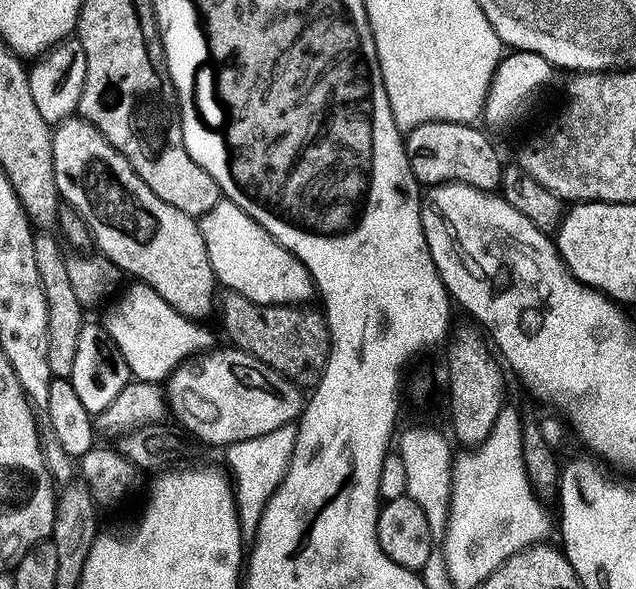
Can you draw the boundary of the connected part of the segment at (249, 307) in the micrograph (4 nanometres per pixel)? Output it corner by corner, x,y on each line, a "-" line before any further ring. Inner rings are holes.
231,291
221,292
218,297
218,313
220,309
227,340
301,387
315,387
322,379
332,346
323,312
319,308
308,308
312,307
259,305

